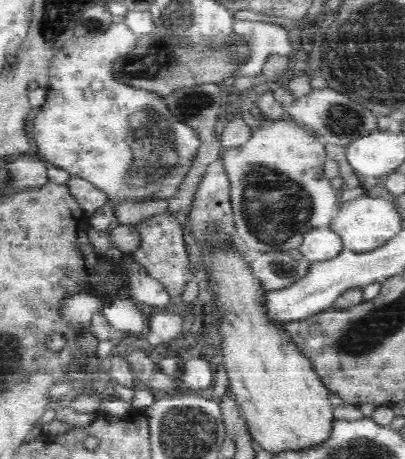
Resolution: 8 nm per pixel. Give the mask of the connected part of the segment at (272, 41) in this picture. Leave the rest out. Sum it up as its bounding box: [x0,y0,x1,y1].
[232,20,297,78]

